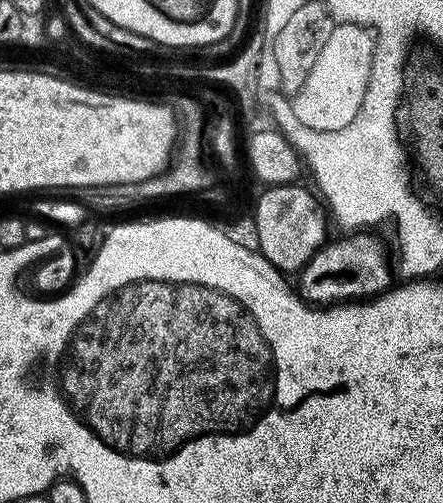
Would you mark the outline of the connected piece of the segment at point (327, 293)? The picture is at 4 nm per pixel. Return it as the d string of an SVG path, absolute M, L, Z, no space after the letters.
M360 229L354 233L342 236L344 239L332 238L315 251L303 269L298 272L297 290L304 303L310 303L313 307L324 309L334 307L336 303L354 303L364 299L373 299L382 295L384 291L392 286L391 271L393 275L393 263L387 260L387 247L381 240L367 229Z

